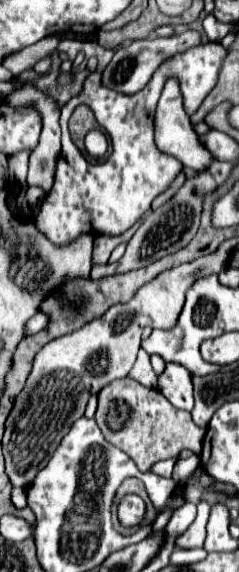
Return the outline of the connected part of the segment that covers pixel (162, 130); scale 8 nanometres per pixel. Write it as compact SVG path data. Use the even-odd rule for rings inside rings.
M173 79L163 89L159 105L157 105L157 115L155 115L155 143L159 145L159 149L163 149L165 153L171 153L185 167L191 167L195 171L203 171L203 169L207 169L215 161L213 153L201 143L201 139L195 133L195 129L193 129L187 113L183 111L183 99L181 99L181 93L179 93L179 85Z

